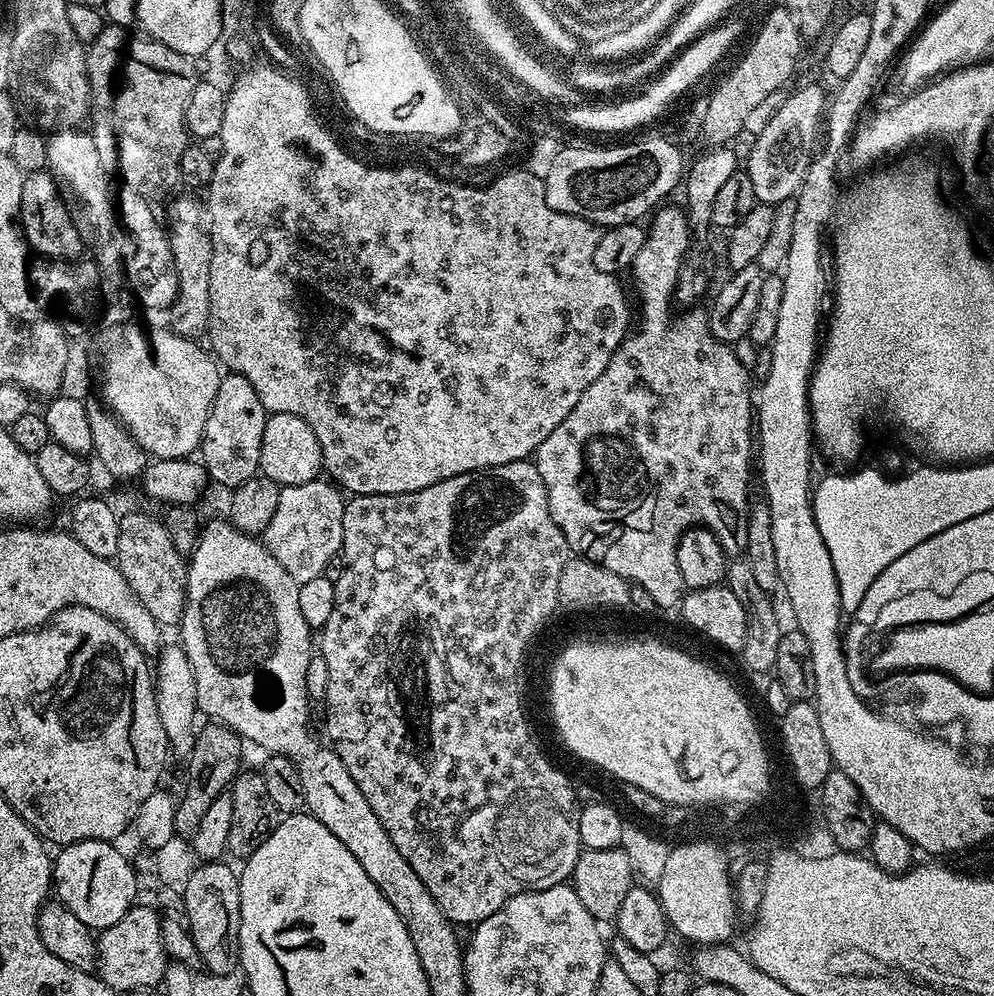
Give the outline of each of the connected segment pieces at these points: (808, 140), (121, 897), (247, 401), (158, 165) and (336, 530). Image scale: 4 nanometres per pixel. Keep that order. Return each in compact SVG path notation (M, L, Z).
M808 84L805 88L800 88L797 92L792 92L780 104L780 109L769 118L764 124L763 132L756 136L756 141L752 144L752 149L748 152L748 165L746 171L750 182L754 182L754 194L757 201L762 204L776 205L783 199L796 196L800 189L804 187L804 179L808 173L808 167L811 164L814 151L812 147L816 144L816 135L822 132L822 124L818 122L820 116L823 117L826 112L826 96L816 84Z
M79 840L65 844L55 853L52 865L54 896L87 928L103 930L114 926L134 907L138 896L133 861L107 840Z
M239 374L221 375L218 394L206 418L206 426L198 449L199 459L213 485L221 484L225 490L231 490L260 472L262 430L269 415L262 406L258 393L254 391L254 386L250 386L246 378Z
M106 26L98 34L98 38L94 38L91 44L87 45L88 54L88 85L92 91L90 97L90 135L94 138L94 146L98 146L98 158L102 158L105 168L112 170L116 168L120 171L120 176L127 187L133 188L138 194L142 195L149 202L156 202L159 196L164 196L171 190L175 184L181 183L180 179L180 163L182 162L182 150L186 150L190 143L188 127L186 126L186 102L190 102L190 94L194 90L194 86L198 82L198 77L194 72L189 57L178 54L174 50L170 50L165 44L161 44L159 40L153 40L144 34L135 34L131 36L129 29L124 26Z
M324 478L311 480L302 486L281 487L278 510L274 510L274 518L270 518L270 526L266 526L266 530L262 533L262 543L270 550L270 554L274 554L274 558L278 558L282 570L286 570L286 574L290 574L290 578L294 578L297 584L305 584L310 582L310 578L325 575L328 571L328 563L341 555L344 546L342 518L345 503L341 489Z

